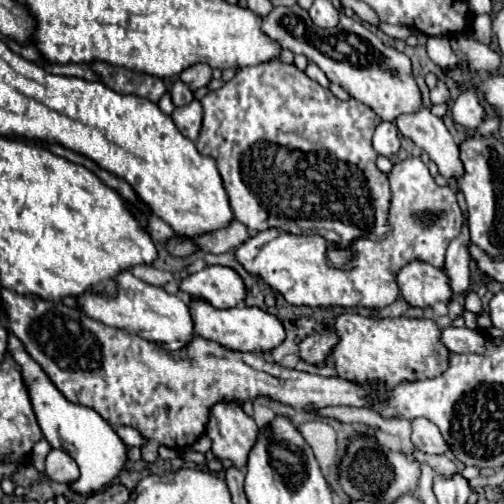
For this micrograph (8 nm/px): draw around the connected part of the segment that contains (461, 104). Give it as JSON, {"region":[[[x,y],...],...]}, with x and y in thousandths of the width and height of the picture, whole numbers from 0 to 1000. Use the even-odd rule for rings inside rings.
{"region":[[[917,181],[893,220],[897,220],[901,244],[925,256],[944,256],[960,236],[960,212],[952,208],[948,188],[940,181]]]}

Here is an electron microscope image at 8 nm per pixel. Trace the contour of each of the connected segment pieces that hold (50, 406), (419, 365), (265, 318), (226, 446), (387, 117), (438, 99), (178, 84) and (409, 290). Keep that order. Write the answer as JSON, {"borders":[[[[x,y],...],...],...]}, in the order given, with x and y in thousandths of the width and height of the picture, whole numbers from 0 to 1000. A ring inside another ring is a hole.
{"borders":[[[[20,661],[16,669],[16,700],[28,708],[28,716],[40,724],[48,740],[48,756],[60,776],[60,792],[67,804],[67,819],[75,831],[75,843],[91,867],[91,875],[107,891],[131,895],[147,915],[155,915],[159,927],[159,950],[151,958],[139,958],[139,974],[159,982],[179,982],[179,974],[202,974],[210,962],[218,962],[234,938],[242,935],[250,911],[254,911],[254,887],[250,879],[230,863],[230,855],[206,835],[187,812],[147,804],[139,800],[91,748],[91,740],[79,732],[79,724],[52,700],[48,685]]],[[[679,621],[663,637],[663,661],[671,665],[671,681],[659,688],[655,708],[679,752],[750,752],[770,768],[786,768],[794,756],[869,748],[889,728],[889,692],[873,681],[873,649],[857,637],[806,629],[754,633]]],[[[381,593],[377,597],[377,621],[381,621],[385,641],[389,641],[389,665],[397,665],[401,673],[437,681],[440,688],[448,688],[456,696],[524,704],[524,700],[536,700],[540,692],[548,692],[567,669],[556,633],[540,621],[520,617],[516,609],[500,613],[492,605],[468,605],[460,613],[429,613],[409,597]]],[[[433,800],[421,812],[409,863],[421,871],[421,899],[484,927],[492,899],[512,871],[512,843],[468,800]]],[[[544,14],[520,50],[520,62],[548,77],[560,97],[575,97],[587,109],[607,109],[627,125],[659,165],[671,165],[702,196],[730,208],[758,240],[786,240],[806,224],[825,224],[837,212],[837,185],[821,161],[813,117],[782,93],[762,89],[722,46],[679,30],[671,54],[631,58],[611,22],[579,14]]],[[[869,161],[869,165],[865,165],[865,173],[853,181],[853,196],[857,196],[861,208],[865,208],[865,204],[889,204],[893,185],[889,185],[881,161]]],[[[345,161],[341,173],[337,173],[337,192],[341,192],[341,204],[349,212],[361,212],[361,208],[373,208],[385,192],[381,192],[381,181],[373,177],[373,169],[365,169],[361,161]]],[[[813,518],[802,526],[802,534],[786,542],[786,565],[794,585],[821,609],[853,609],[869,597],[889,601],[897,593],[881,538],[841,518]]]]}

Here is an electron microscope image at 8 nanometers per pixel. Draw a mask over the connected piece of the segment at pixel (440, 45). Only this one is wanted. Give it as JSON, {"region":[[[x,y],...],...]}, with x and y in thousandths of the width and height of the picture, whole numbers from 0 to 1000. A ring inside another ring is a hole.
{"region":[[[849,73],[849,89],[845,89],[845,101],[849,101],[849,113],[873,129],[873,133],[893,133],[893,129],[905,129],[905,125],[917,125],[905,105],[893,97],[893,81],[885,73]]]}

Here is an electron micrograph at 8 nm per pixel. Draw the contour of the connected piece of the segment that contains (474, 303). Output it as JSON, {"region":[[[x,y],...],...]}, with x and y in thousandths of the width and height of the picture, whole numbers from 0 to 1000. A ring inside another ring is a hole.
{"region":[[[925,577],[921,605],[925,605],[929,617],[937,617],[942,623],[952,623],[952,617],[956,617],[956,601],[952,601],[952,593],[948,593],[948,585],[940,577]]]}

